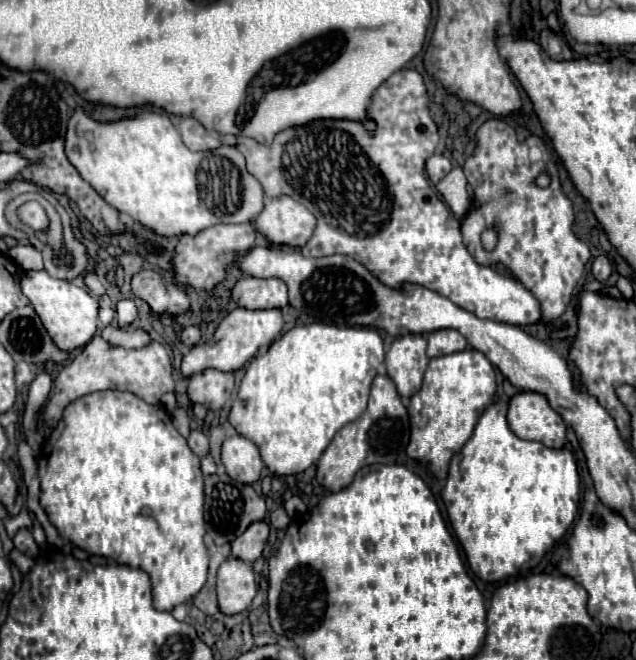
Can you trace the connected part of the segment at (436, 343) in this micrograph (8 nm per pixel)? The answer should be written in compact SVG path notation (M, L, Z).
M439 329L427 335L427 357L441 357L463 351L467 347L465 337L455 329Z

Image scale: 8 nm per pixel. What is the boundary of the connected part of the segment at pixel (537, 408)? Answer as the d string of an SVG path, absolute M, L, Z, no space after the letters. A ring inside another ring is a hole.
M519 391L509 401L507 423L521 439L539 441L547 447L561 449L565 439L565 423L557 411L553 411L545 397L533 391Z

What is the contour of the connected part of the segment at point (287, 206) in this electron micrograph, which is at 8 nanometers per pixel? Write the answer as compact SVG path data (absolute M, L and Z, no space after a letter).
M283 195L265 205L255 219L255 229L275 245L303 247L315 231L315 217L301 203Z

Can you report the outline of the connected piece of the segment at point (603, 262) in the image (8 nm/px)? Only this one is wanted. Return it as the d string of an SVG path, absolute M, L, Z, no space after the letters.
M601 255L601 257L597 257L593 261L593 277L595 279L603 281L603 279L607 279L611 275L611 271L613 271L613 265L611 265L611 261L605 255Z

